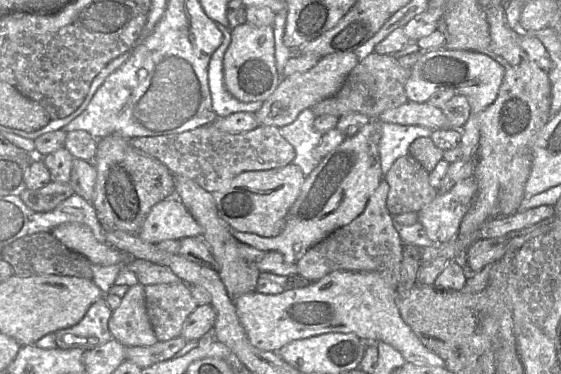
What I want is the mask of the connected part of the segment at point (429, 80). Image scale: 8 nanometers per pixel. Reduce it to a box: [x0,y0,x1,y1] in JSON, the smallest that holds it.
[405,47,505,160]

